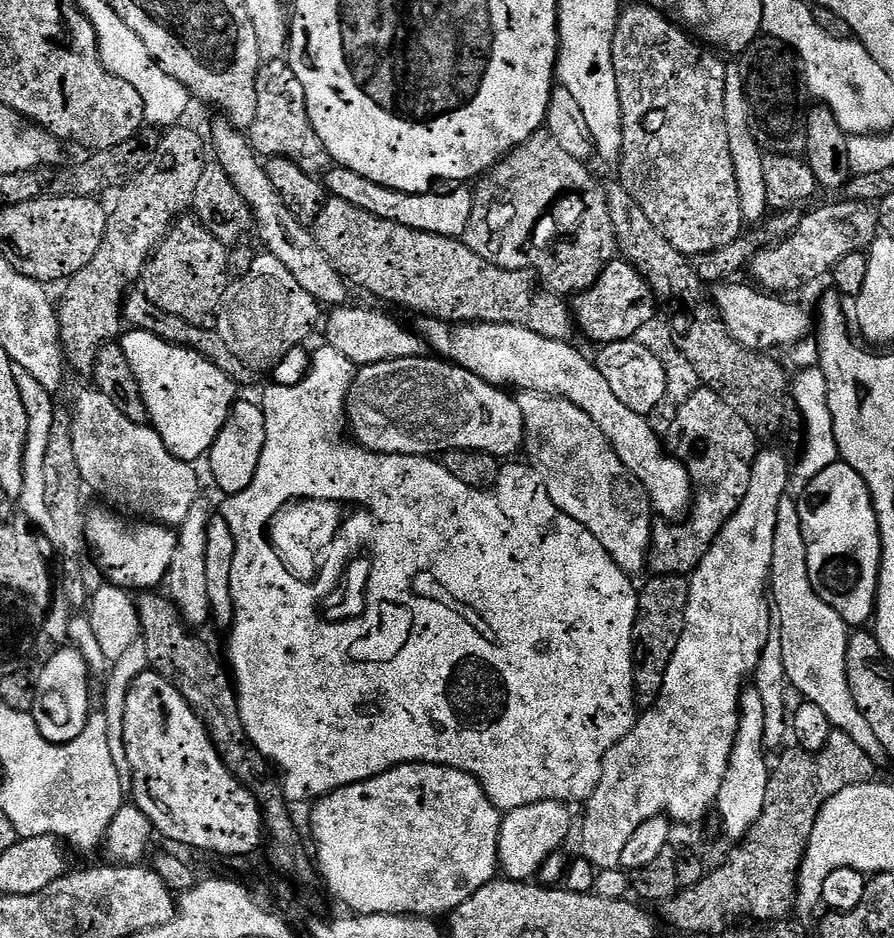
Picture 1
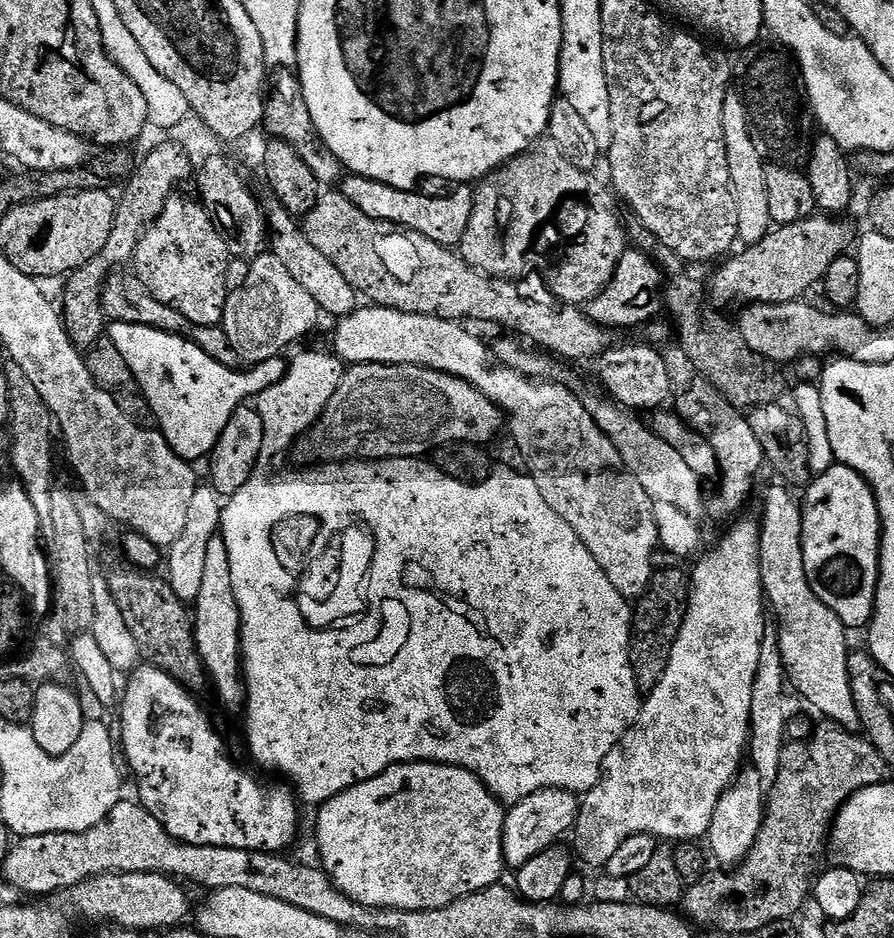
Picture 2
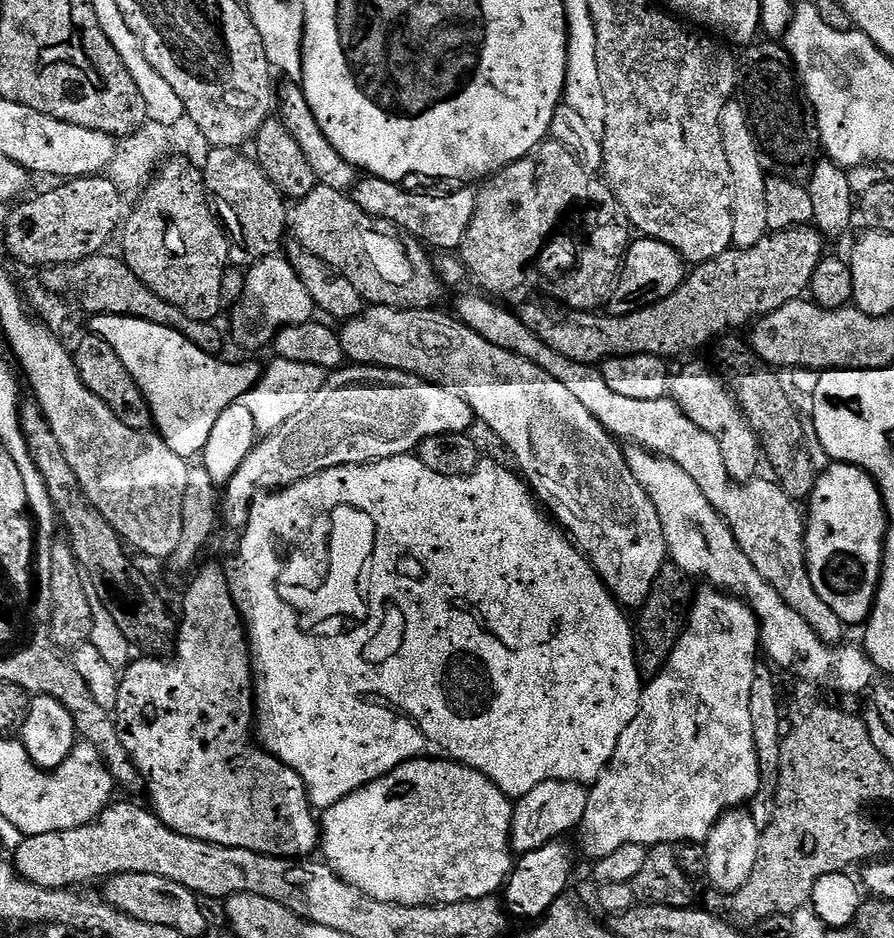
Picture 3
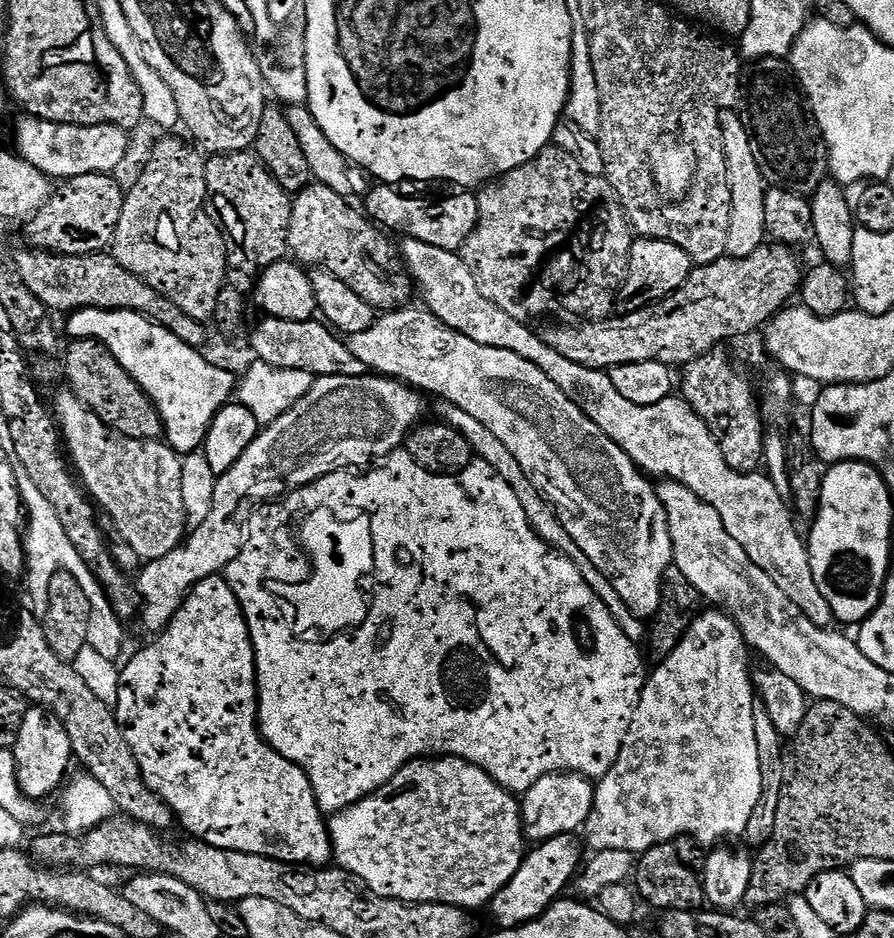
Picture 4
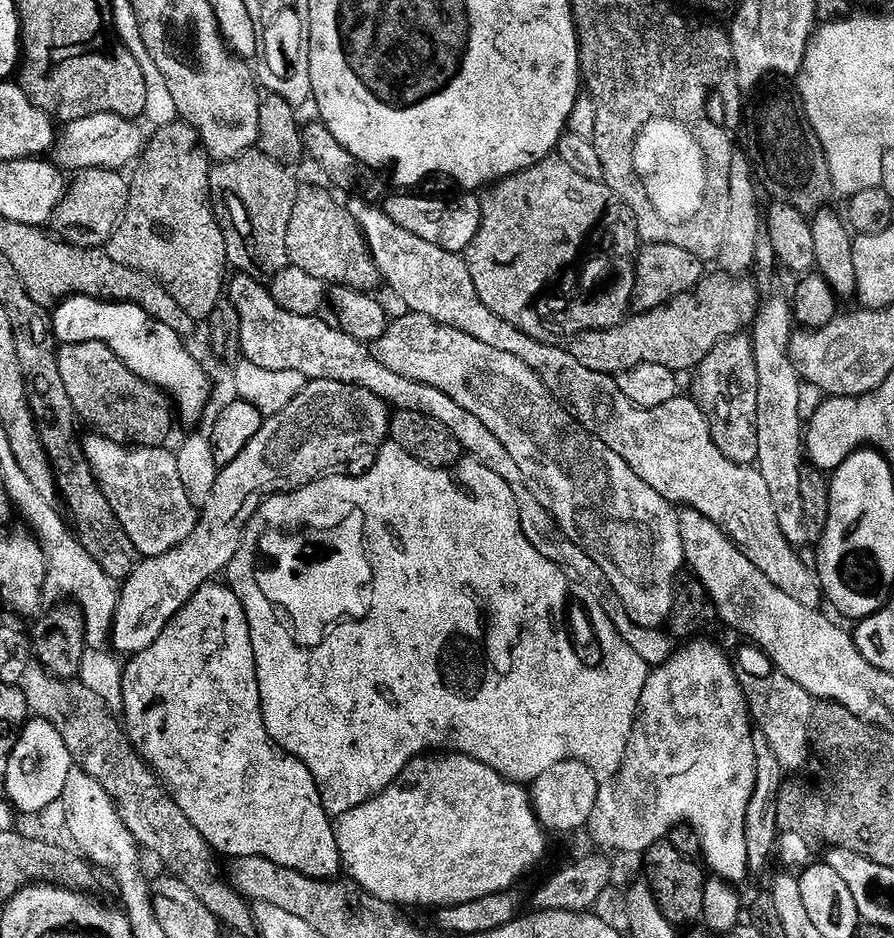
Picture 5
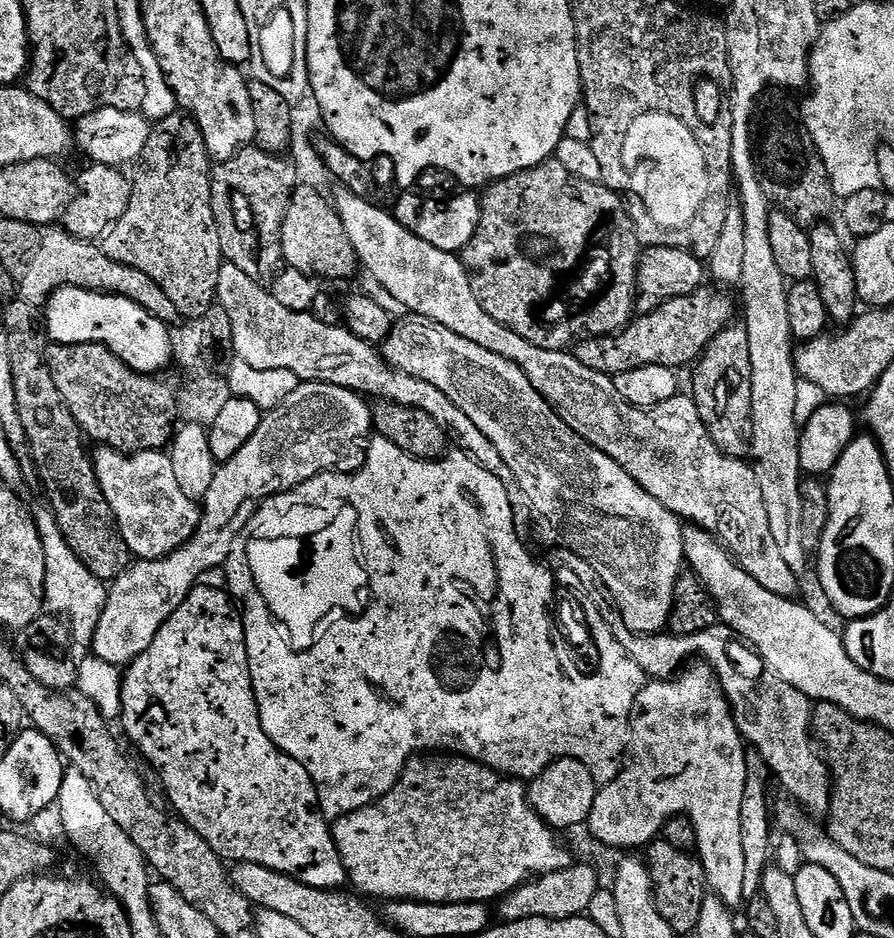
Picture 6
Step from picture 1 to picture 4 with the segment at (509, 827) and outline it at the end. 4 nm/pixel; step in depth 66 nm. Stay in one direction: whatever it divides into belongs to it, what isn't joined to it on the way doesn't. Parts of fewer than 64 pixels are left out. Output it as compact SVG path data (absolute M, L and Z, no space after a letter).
M555 772L546 778L538 778L538 782L523 793L520 805L525 837L532 842L543 842L558 834L579 833L590 818L595 793L593 781L576 772Z

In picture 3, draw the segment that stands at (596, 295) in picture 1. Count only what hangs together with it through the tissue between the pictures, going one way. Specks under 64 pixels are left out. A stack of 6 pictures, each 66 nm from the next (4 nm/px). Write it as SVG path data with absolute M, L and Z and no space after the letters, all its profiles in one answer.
M636 239L629 243L628 252L624 256L624 267L620 269L620 279L606 305L607 311L614 316L629 316L646 306L654 306L674 294L674 290L678 290L684 283L686 261L679 252L661 240Z

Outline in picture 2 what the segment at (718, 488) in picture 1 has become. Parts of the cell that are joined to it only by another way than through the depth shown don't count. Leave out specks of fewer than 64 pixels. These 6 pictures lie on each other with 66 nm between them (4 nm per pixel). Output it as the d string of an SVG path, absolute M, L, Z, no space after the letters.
M699 378L693 381L680 397L675 397L674 412L692 431L710 442L716 455L720 504L726 511L736 512L747 502L760 467L765 467L764 451L762 446L758 446L758 438L754 438L754 430L750 430L750 422L746 422L746 418L742 418L742 414L738 414L738 410L734 410L734 406L730 406L730 402L726 402L718 390L714 390L714 386Z

